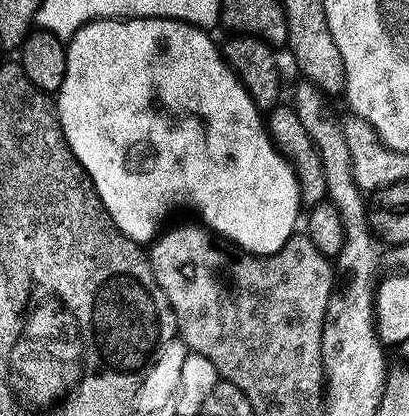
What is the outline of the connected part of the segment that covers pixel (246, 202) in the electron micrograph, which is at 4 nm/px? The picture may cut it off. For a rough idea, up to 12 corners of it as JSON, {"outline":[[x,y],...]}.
{"outline":[[138,18],[55,98],[115,225],[251,254],[301,189],[206,31]]}

